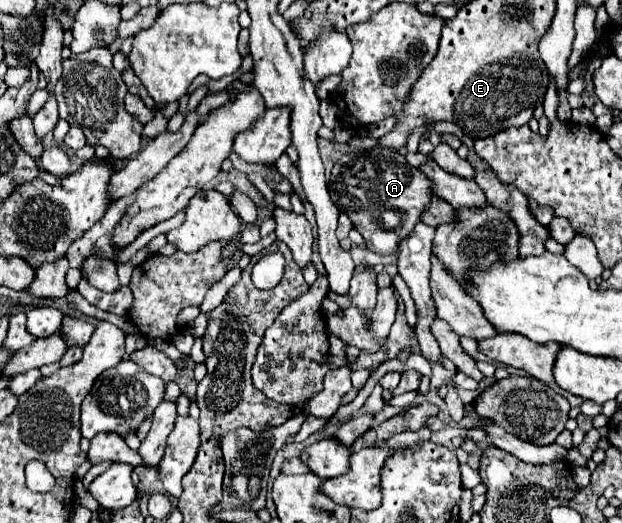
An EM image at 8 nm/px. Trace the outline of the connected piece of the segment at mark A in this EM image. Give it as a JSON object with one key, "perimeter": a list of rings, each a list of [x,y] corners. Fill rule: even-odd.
{"perimeter":[[[379,146],[371,150],[361,152],[349,152],[343,154],[339,162],[333,166],[331,182],[329,182],[331,200],[335,206],[349,214],[353,226],[363,234],[363,238],[369,244],[369,250],[377,254],[395,254],[399,248],[399,242],[411,234],[413,226],[421,222],[423,210],[431,204],[431,198],[435,196],[431,192],[431,180],[419,170],[409,166],[403,154],[397,150],[383,150]],[[385,210],[397,210],[403,216],[403,222],[399,228],[385,230],[379,222],[381,214]]]}

